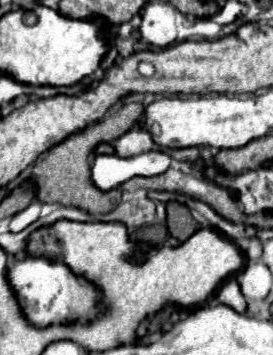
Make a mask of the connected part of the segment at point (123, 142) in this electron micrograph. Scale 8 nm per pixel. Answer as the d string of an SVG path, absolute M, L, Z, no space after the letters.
M143 127L129 129L125 135L121 135L119 139L113 141L113 147L115 147L115 153L119 157L135 157L141 153L159 149L155 145L155 141L151 139L151 135L147 133L147 129L143 129Z

